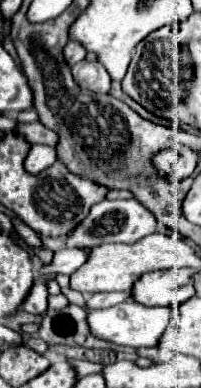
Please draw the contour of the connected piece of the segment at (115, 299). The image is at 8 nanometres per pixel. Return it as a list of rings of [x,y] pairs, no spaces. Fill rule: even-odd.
[[[123,291],[123,293],[97,293],[91,299],[87,299],[87,307],[89,309],[107,309],[113,307],[117,303],[125,303],[131,301],[131,293]]]

